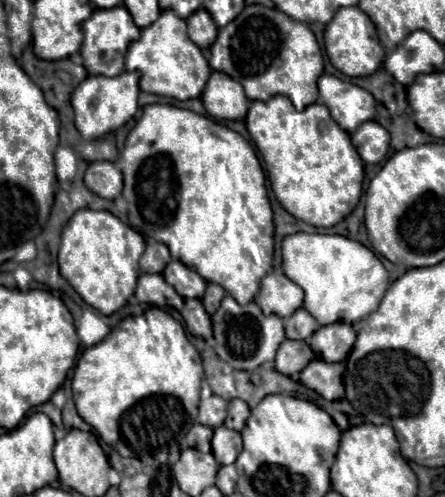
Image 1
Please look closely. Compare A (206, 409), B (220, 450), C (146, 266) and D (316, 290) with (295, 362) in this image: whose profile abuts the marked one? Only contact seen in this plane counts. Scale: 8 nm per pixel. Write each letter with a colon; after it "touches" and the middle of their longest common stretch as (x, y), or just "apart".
A: apart
B: apart
C: apart
D: apart

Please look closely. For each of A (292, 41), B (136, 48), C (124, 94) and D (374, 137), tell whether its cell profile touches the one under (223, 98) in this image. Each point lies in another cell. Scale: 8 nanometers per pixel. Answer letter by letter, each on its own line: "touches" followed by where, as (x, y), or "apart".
A: touches (234, 80)
B: touches (205, 83)
C: apart
D: apart

